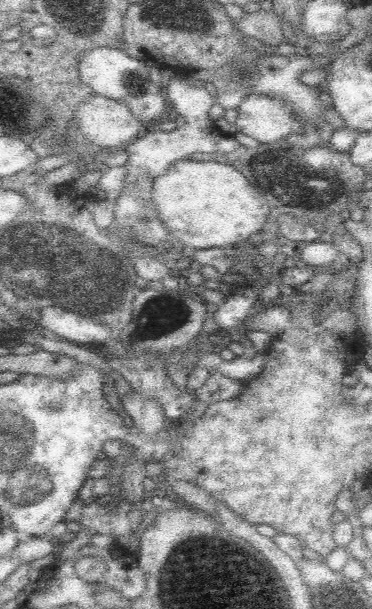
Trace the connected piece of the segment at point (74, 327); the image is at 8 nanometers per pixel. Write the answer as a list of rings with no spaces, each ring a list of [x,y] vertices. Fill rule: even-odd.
[[[45,306],[39,310],[41,310],[43,326],[69,344],[77,344],[77,346],[101,344],[113,338],[113,332],[107,324],[99,324],[97,320],[85,318],[77,312],[65,308],[53,308],[53,306]]]

